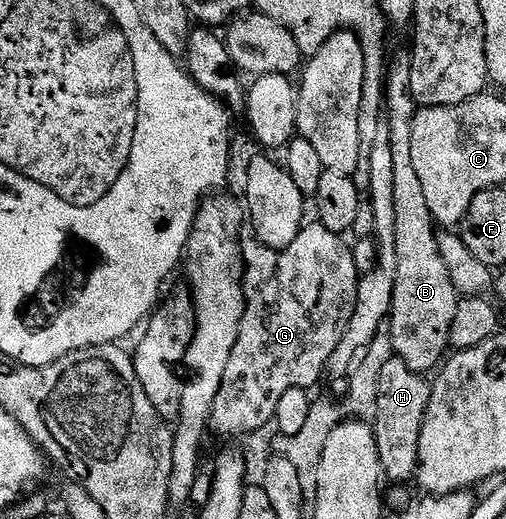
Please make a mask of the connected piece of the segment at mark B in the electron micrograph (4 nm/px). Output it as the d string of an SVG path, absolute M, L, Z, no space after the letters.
M405 52L391 61L388 62L389 74L386 75L385 81L383 80L385 94L383 117L386 122L389 120L387 128L391 156L394 159L397 274L393 292L393 312L389 315L387 327L391 331L391 343L398 359L407 363L411 371L429 375L446 360L450 352L451 319L455 319L459 294L451 283L451 275L447 275L447 265L443 263L443 255L439 255L438 232L435 230L431 207L427 207L423 183L415 172L415 162L411 156L411 138L415 128L415 115L419 108L417 101L411 95L413 59L408 52Z

